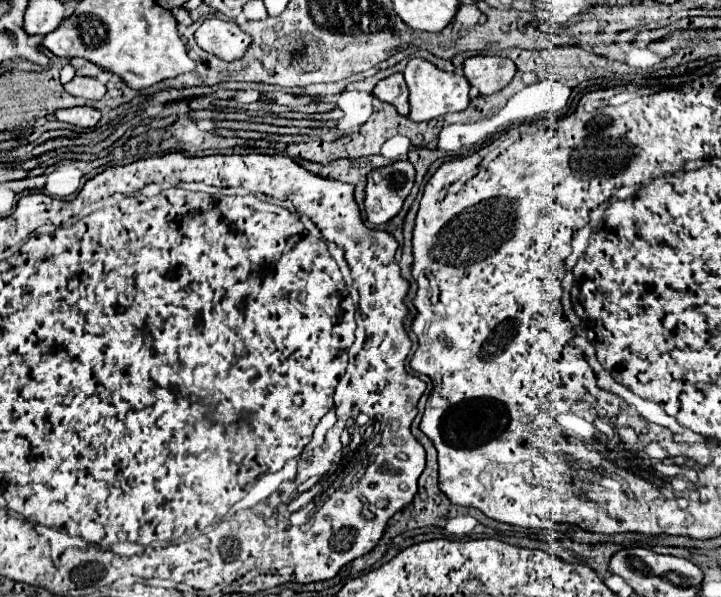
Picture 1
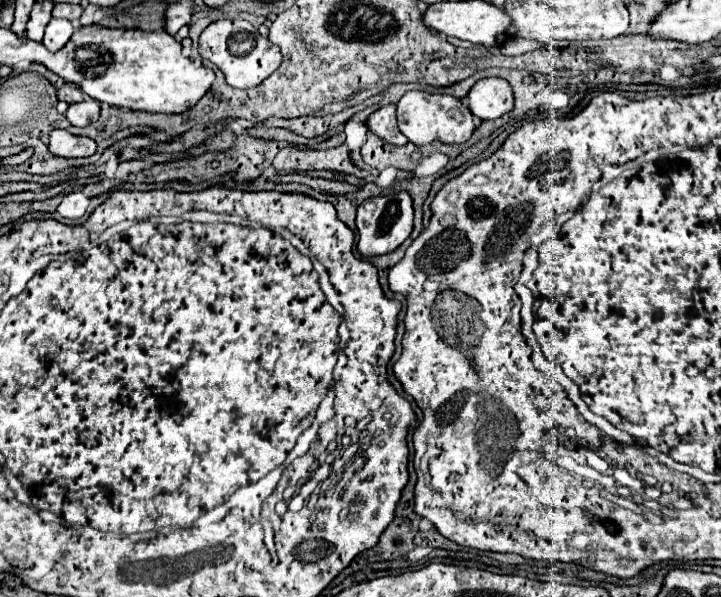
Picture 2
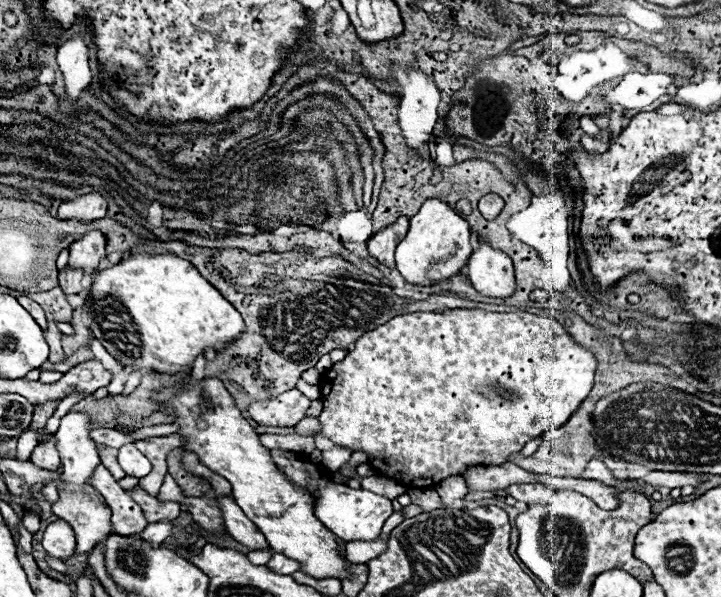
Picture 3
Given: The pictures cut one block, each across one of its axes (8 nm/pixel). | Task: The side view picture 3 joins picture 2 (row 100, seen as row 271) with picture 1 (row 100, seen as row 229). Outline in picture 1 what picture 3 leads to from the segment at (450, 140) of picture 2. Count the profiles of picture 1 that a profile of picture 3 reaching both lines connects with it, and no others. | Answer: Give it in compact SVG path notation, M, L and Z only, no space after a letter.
M410 58L406 64L406 70L404 70L404 78L406 78L408 90L410 90L410 118L414 122L432 120L436 116L442 116L448 112L460 112L470 102L470 96L468 96L470 84L464 76L460 76L456 72L440 70L424 58Z

